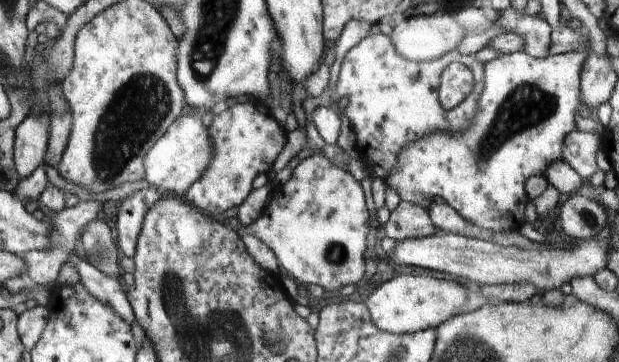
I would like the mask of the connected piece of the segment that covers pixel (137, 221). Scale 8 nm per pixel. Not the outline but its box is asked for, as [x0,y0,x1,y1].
[116,187,163,258]

